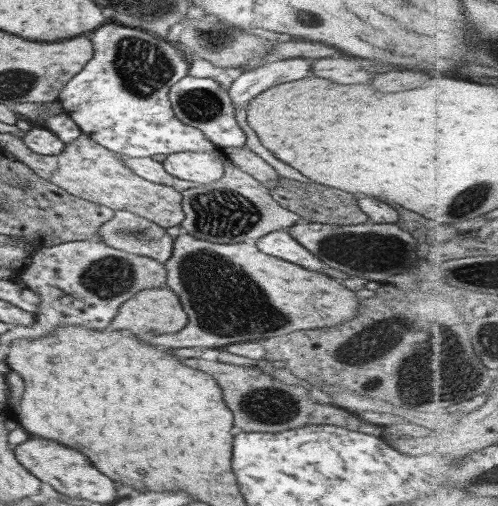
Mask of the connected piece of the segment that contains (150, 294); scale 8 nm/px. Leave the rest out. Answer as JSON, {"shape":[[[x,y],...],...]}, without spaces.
{"shape":[[[164,284],[159,288],[143,289],[132,296],[127,302],[121,304],[115,319],[110,323],[113,330],[135,336],[142,336],[148,332],[154,332],[157,335],[174,334],[180,332],[188,323],[188,315],[181,307],[177,294]]]}

